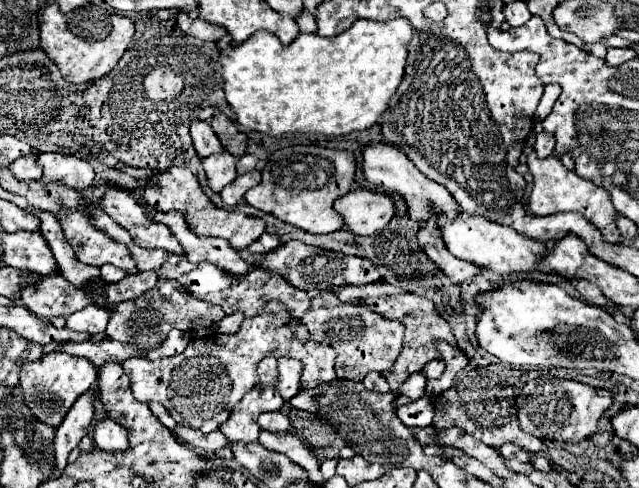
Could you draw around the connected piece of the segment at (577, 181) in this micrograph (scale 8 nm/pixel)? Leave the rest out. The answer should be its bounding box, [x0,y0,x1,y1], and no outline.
[527,150,621,244]

